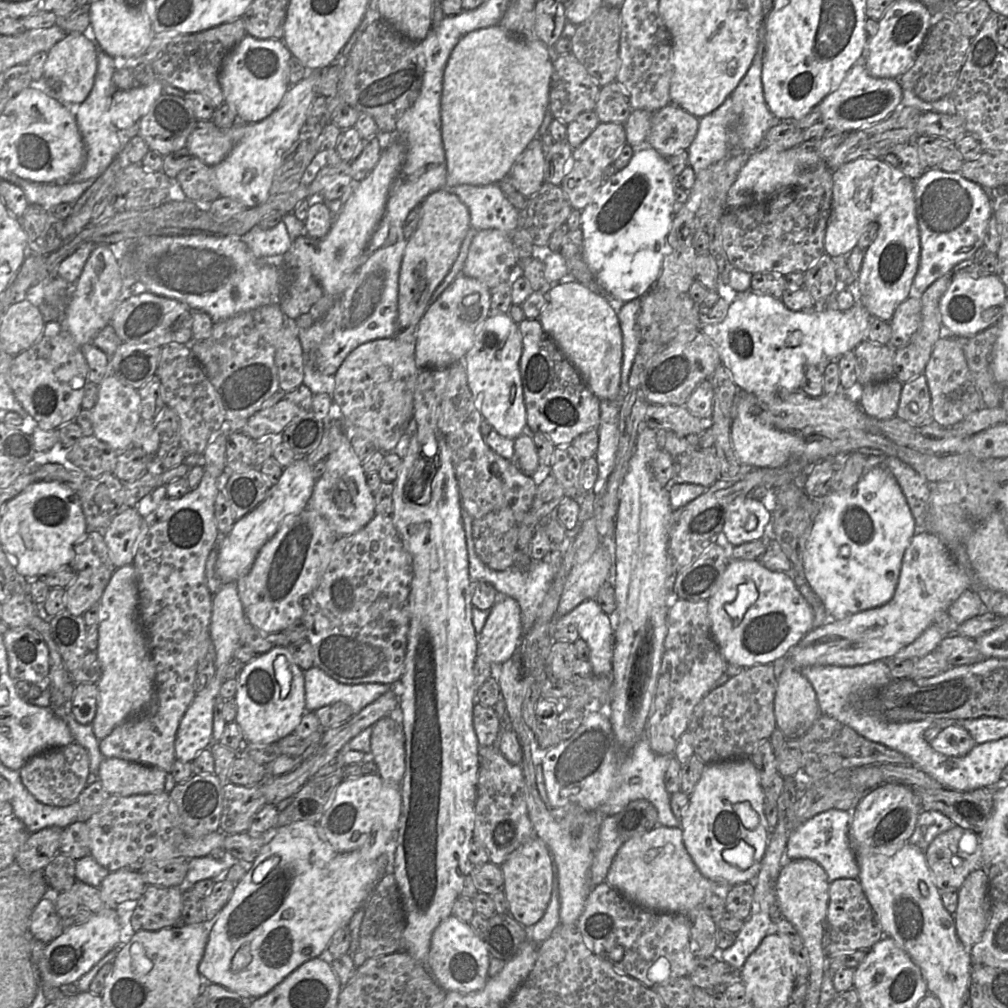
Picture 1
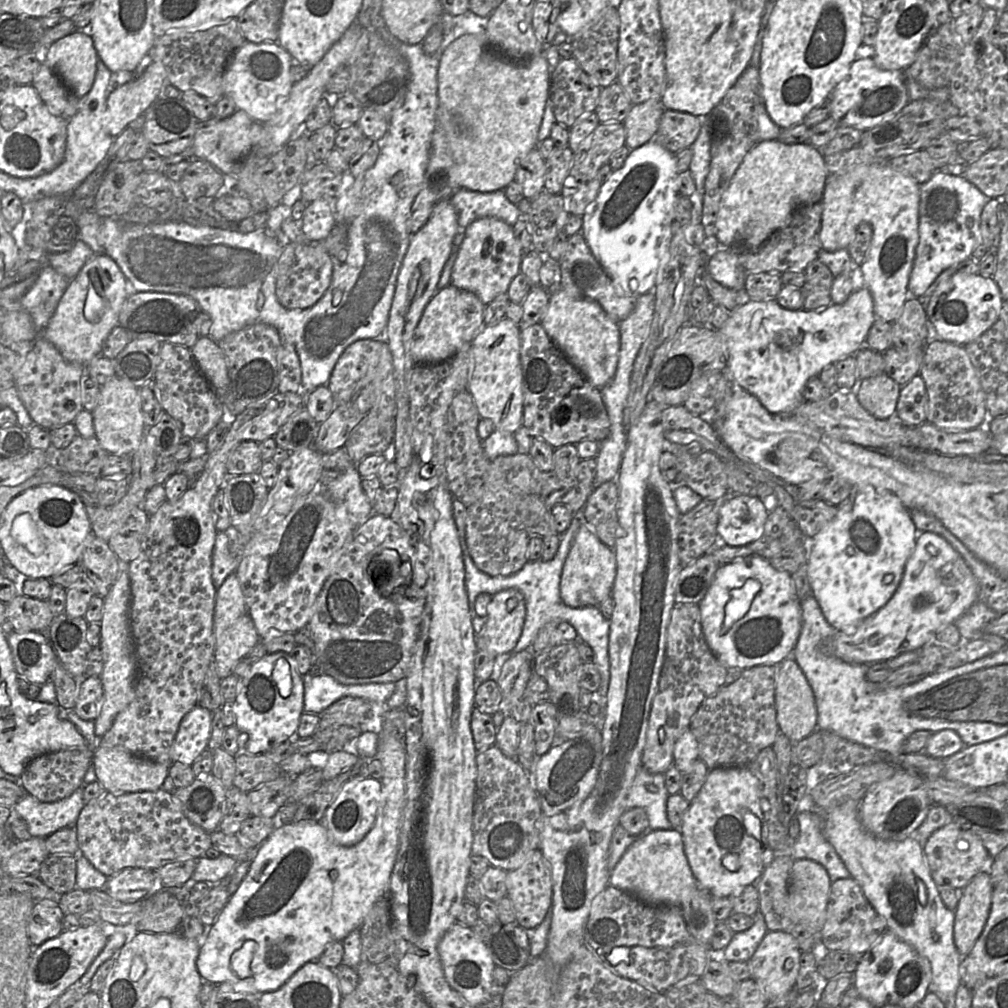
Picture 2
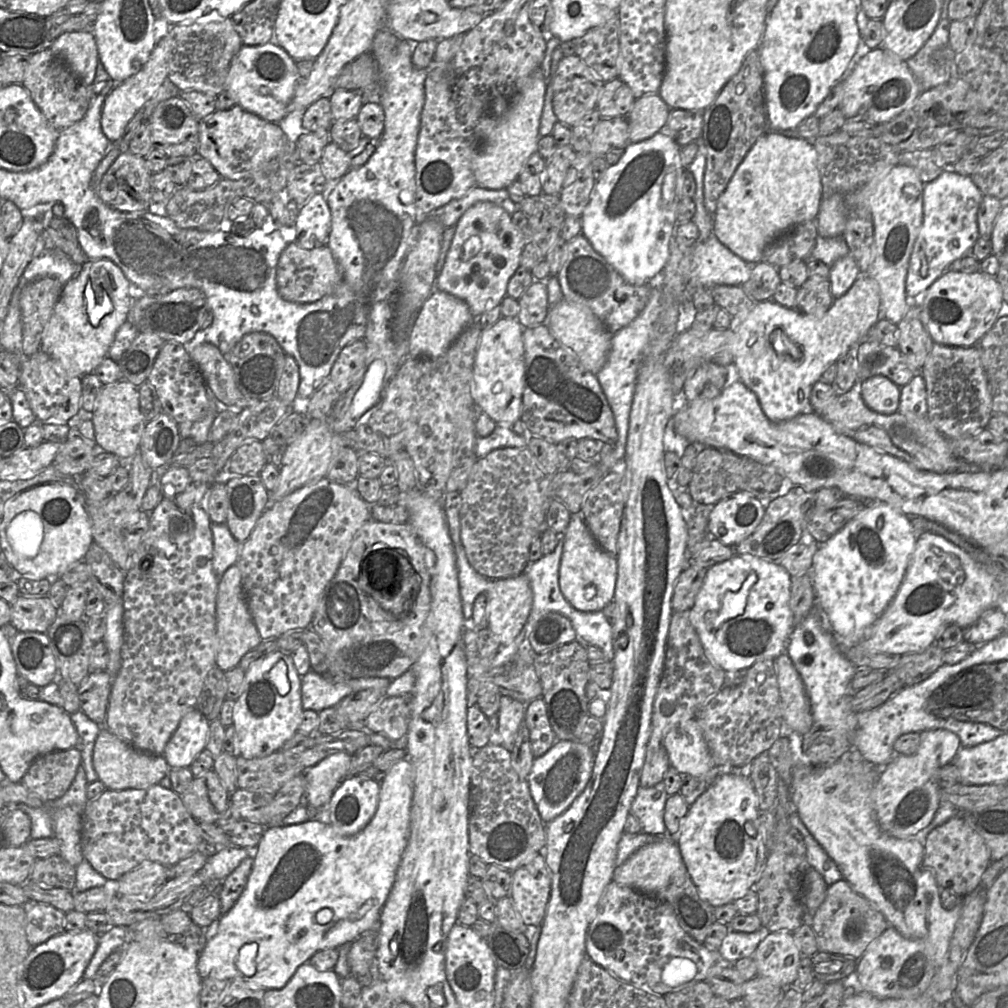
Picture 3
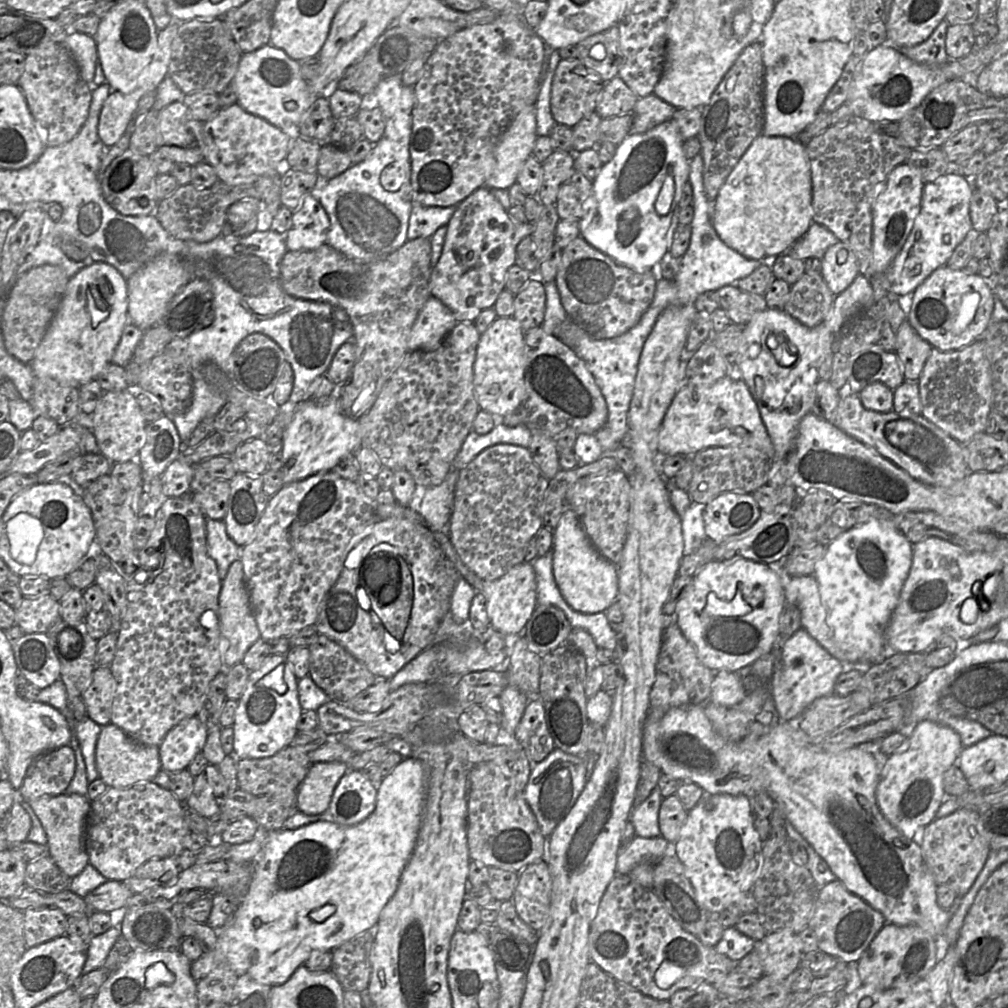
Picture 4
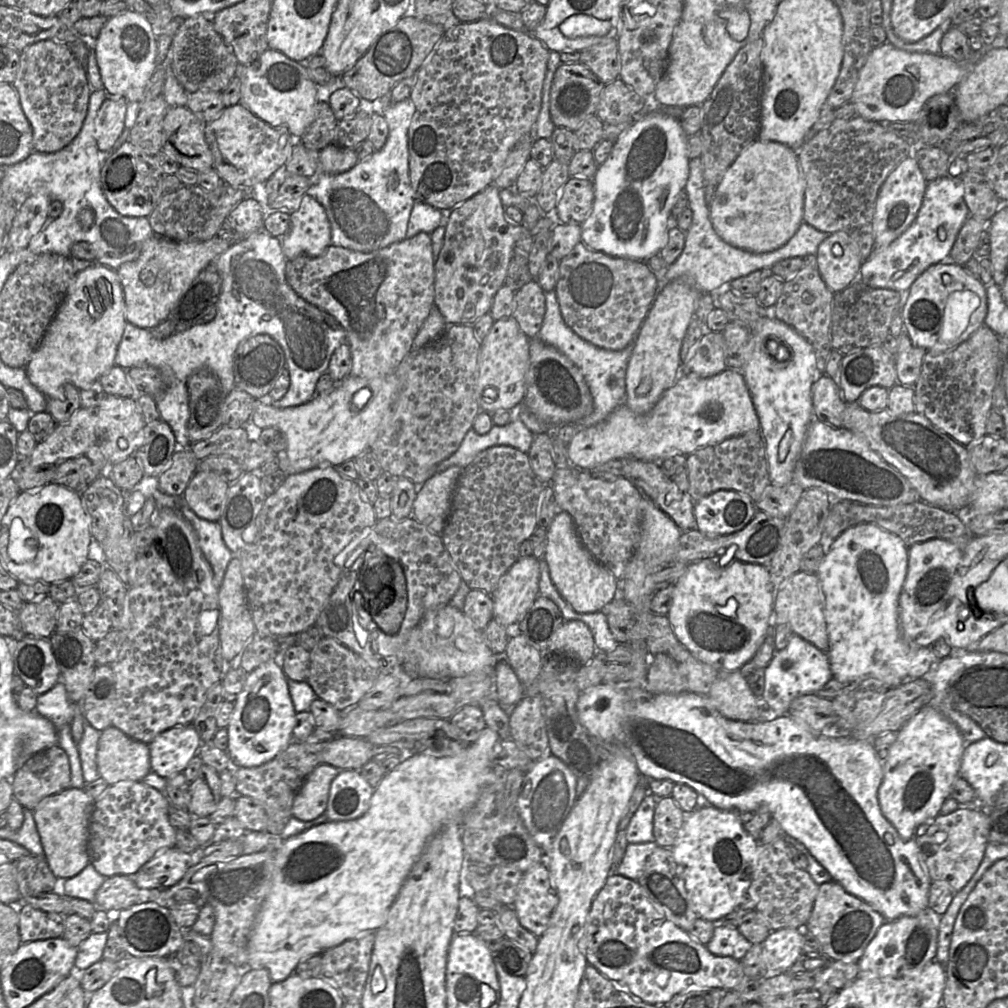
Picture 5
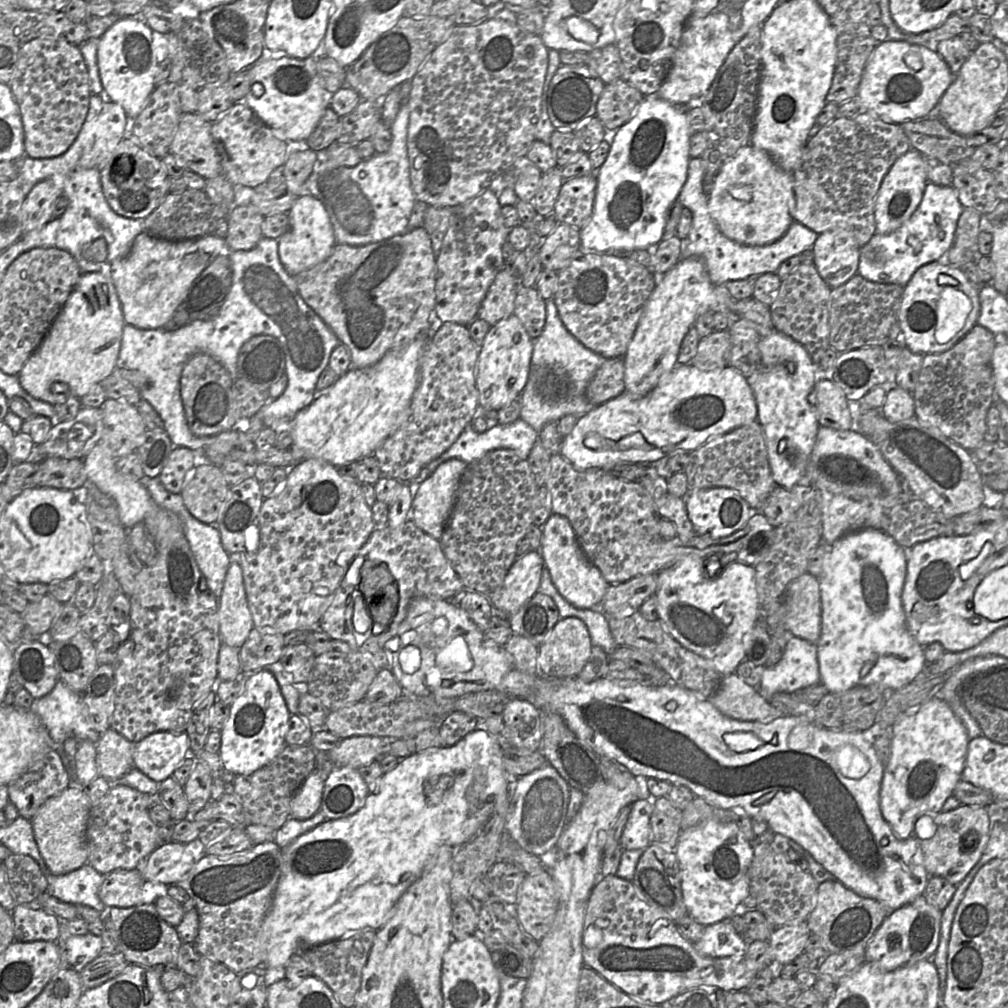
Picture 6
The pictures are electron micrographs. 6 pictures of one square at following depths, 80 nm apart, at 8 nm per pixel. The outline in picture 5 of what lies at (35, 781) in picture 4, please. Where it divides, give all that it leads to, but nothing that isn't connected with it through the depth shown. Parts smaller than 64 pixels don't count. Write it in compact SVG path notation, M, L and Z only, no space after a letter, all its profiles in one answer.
M52 746L36 753L17 769L10 779L13 798L18 801L22 808L33 811L44 798L69 788L70 778L71 770L67 754L59 746Z

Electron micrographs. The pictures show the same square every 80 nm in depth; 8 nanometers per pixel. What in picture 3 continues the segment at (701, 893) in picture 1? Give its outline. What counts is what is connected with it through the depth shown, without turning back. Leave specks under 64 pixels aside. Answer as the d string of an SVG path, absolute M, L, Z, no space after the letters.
M666 833L658 841L639 848L621 866L617 867L614 871L613 881L662 899L663 891L671 884L673 878L687 877L687 873L675 837Z

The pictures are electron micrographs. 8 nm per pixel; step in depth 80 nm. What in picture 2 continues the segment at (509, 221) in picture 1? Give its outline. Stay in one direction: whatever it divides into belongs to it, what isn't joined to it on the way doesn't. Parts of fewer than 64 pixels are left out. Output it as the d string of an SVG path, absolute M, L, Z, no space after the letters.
M460 189L450 200L458 215L458 231L453 239L455 247L460 247L465 228L476 219L495 217L513 226L521 217L517 205L507 199L504 190L479 192Z

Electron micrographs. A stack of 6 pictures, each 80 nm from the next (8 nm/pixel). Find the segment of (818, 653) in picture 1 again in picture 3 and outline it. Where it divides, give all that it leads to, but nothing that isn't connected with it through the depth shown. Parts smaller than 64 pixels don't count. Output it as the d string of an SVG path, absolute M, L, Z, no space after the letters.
M924 532L915 548L904 579L891 603L862 634L857 646L871 653L905 655L934 644L947 625L964 629L989 608L999 608L1003 584L965 551L943 536Z

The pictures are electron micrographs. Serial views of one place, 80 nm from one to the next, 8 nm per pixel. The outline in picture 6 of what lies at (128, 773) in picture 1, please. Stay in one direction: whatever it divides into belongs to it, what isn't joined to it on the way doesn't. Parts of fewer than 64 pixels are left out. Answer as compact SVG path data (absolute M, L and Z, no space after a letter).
M109 728L96 743L96 765L99 776L111 783L134 767L135 743Z

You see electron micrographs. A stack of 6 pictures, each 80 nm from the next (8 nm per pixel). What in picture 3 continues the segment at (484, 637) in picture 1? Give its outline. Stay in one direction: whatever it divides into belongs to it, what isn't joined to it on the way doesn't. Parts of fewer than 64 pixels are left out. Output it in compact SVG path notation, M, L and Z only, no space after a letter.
M524 573L517 576L492 580L485 593L487 597L487 628L501 646L508 645L521 632L533 604L533 592Z

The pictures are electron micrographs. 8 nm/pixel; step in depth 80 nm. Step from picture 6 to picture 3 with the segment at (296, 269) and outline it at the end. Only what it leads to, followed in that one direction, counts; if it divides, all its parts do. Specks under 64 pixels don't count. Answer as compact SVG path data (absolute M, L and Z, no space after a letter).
M322 194L312 196L303 205L294 223L300 247L312 249L326 244L331 226L331 211Z

